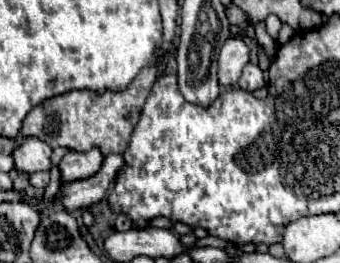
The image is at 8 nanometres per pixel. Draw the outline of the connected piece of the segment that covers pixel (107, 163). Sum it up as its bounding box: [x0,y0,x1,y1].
[53,153,125,209]

